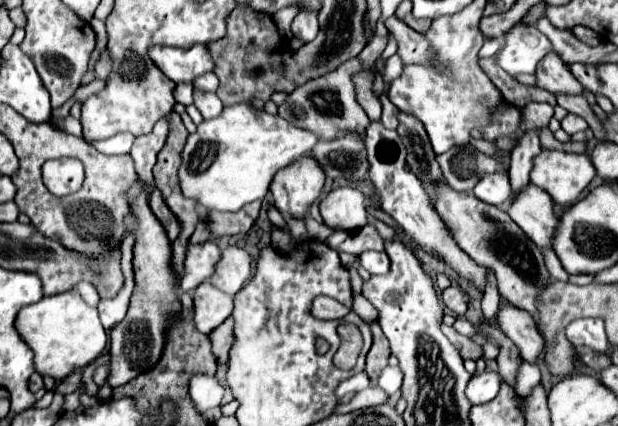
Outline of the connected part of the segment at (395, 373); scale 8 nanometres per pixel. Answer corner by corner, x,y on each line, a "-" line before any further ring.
385,367
377,385
387,391
389,395
395,395
399,389
401,389
401,379
403,379
403,373
399,367

